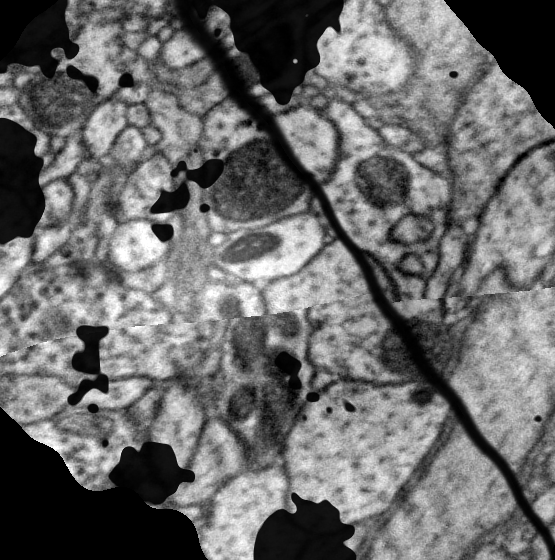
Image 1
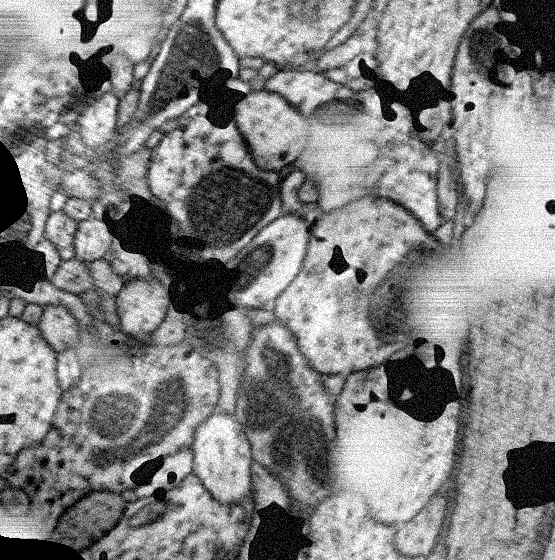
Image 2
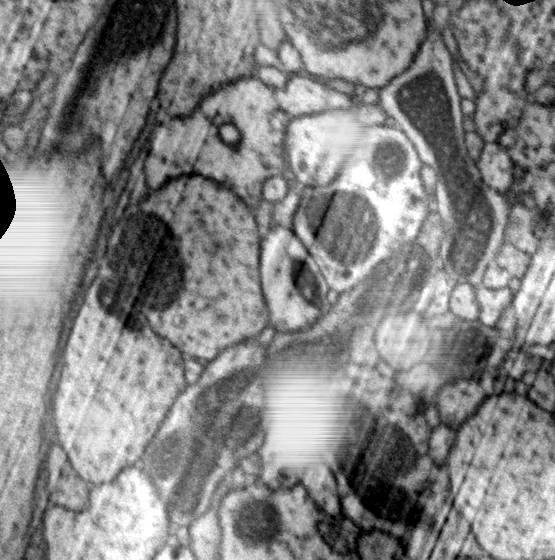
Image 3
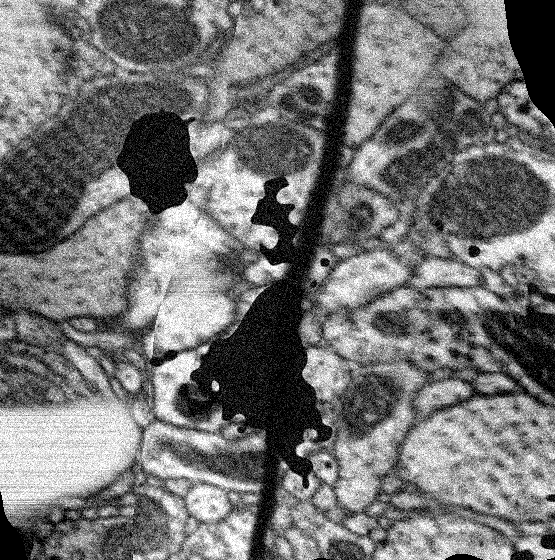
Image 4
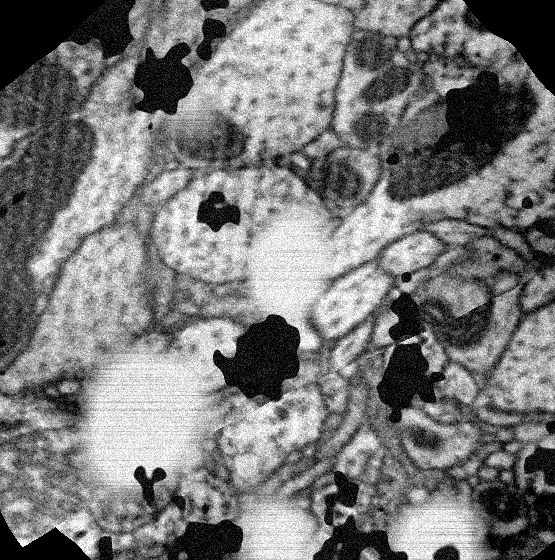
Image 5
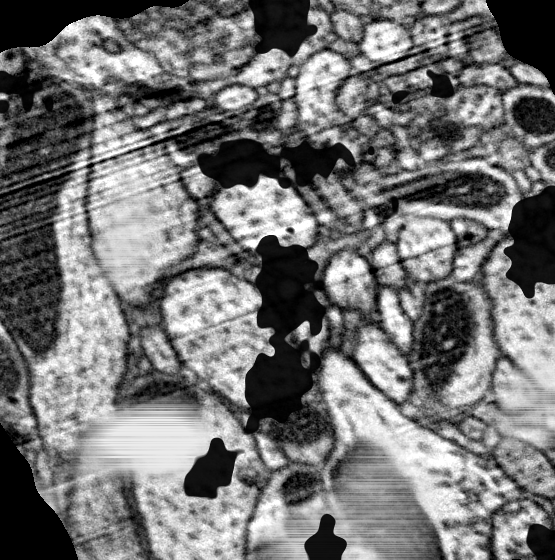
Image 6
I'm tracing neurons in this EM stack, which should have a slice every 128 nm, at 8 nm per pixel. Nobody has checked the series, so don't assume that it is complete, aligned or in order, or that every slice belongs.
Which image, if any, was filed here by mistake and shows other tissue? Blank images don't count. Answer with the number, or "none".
none

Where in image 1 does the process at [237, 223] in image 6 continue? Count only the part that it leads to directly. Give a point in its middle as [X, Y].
[304, 144]

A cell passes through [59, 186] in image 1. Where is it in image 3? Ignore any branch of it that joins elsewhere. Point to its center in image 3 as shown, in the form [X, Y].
[456, 400]

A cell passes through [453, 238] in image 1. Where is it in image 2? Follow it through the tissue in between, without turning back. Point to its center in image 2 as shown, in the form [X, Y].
[446, 187]

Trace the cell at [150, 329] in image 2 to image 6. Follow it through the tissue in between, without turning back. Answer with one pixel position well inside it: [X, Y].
[426, 249]

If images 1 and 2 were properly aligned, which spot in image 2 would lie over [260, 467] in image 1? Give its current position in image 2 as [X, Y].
[324, 482]

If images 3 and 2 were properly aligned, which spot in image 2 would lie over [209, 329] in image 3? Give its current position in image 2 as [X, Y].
[327, 348]

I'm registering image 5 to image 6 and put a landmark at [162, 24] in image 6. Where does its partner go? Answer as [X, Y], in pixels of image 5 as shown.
[42, 468]

